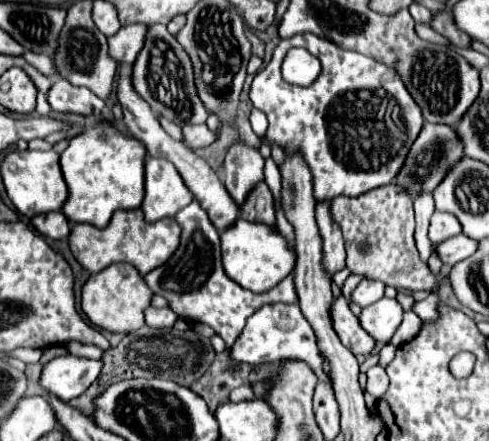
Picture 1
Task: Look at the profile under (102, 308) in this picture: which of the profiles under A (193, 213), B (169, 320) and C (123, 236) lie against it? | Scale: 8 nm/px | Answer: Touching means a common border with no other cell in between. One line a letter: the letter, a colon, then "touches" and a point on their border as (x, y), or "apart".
A: touches (147, 286)
B: touches (143, 314)
C: touches (120, 262)

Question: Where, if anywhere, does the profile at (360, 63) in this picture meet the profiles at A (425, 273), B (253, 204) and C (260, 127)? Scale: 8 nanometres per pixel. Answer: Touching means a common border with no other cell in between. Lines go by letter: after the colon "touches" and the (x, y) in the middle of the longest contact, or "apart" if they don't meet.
A: touches (359, 194)
B: apart
C: touches (266, 118)

